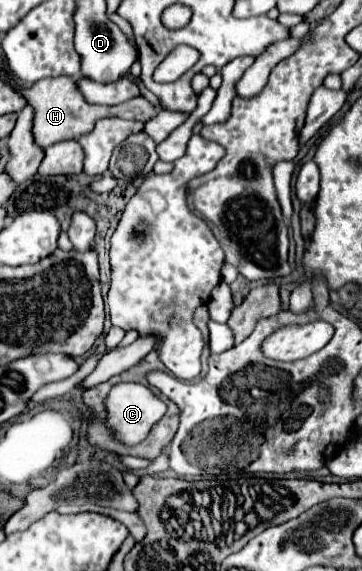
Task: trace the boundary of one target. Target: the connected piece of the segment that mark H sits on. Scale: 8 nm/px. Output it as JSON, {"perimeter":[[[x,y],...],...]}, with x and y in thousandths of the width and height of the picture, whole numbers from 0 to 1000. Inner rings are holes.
{"perimeter":[[[138,135],[138,138],[110,138],[80,156],[55,154],[58,165],[72,170],[72,177],[94,191],[94,208],[88,208],[88,236],[105,257],[127,261],[133,254],[149,254],[160,247],[182,243],[215,243],[232,233],[249,233],[260,226],[265,208],[276,205],[343,205],[343,208],[376,208],[387,215],[414,212],[431,205],[436,191],[398,170],[370,170],[365,177],[348,177],[343,184],[320,187],[271,187],[249,184],[232,177],[221,166],[210,142],[199,135]]]}

